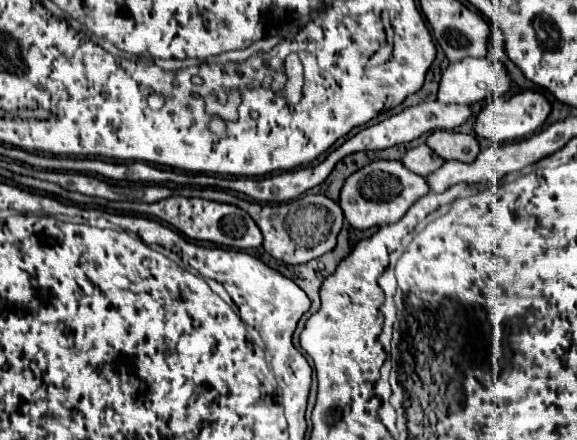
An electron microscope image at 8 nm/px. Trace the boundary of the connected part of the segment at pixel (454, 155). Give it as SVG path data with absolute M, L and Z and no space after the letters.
M434 131L426 139L426 145L444 161L472 163L480 151L474 135L454 133L454 131Z

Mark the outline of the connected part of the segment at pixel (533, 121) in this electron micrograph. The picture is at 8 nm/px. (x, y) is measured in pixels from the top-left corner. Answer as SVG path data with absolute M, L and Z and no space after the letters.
M520 91L516 95L512 95L510 99L500 99L496 97L494 101L490 101L476 117L474 121L474 133L480 137L486 137L494 143L502 143L502 141L514 141L514 139L522 139L526 135L532 135L538 127L542 127L542 123L546 121L550 113L550 103L546 101L544 95L536 93L536 91Z

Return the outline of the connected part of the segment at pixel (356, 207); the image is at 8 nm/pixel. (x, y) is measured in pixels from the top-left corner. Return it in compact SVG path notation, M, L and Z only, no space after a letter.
M372 161L346 179L340 191L340 207L346 221L354 229L370 229L386 223L396 223L428 191L430 189L424 177L408 173L400 161Z

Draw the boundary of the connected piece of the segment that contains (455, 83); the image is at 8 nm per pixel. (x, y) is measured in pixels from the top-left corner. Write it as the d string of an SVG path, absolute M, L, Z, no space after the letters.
M466 57L462 61L450 63L448 69L442 73L440 89L438 89L438 101L440 103L472 105L472 103L488 99L490 95L496 95L498 91L504 93L504 91L508 91L508 87L510 87L510 79L508 79L508 75L502 69L498 69L496 63L492 63L490 59Z

